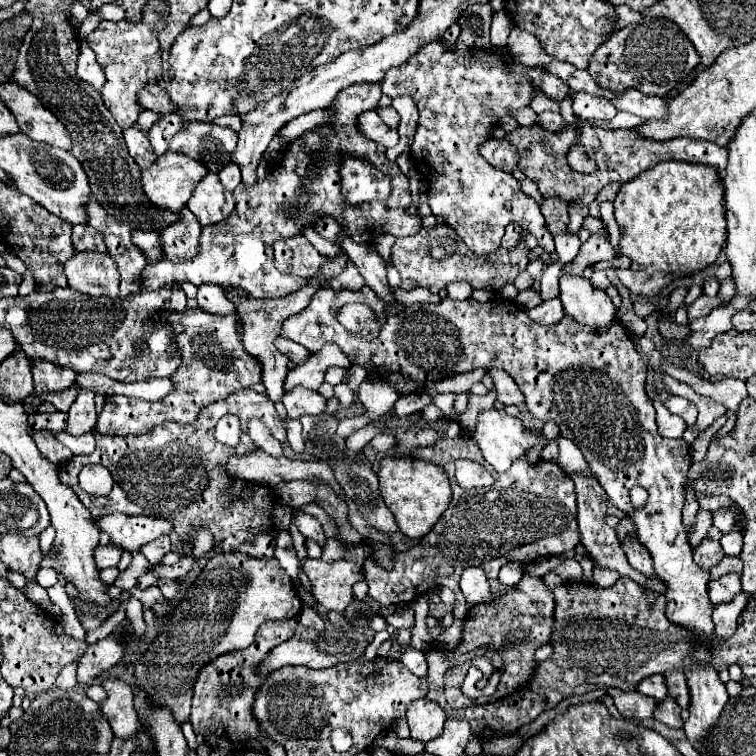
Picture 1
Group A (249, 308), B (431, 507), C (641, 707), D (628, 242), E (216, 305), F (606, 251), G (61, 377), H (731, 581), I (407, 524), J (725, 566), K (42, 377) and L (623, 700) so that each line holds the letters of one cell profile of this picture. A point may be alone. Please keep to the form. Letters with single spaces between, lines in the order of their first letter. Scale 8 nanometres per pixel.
A
B I
C L
D
E
F
G K
H
J

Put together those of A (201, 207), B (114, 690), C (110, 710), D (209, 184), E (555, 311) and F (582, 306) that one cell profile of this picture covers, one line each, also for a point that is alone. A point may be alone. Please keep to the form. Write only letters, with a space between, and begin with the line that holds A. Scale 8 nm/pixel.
A D
B C
E
F

